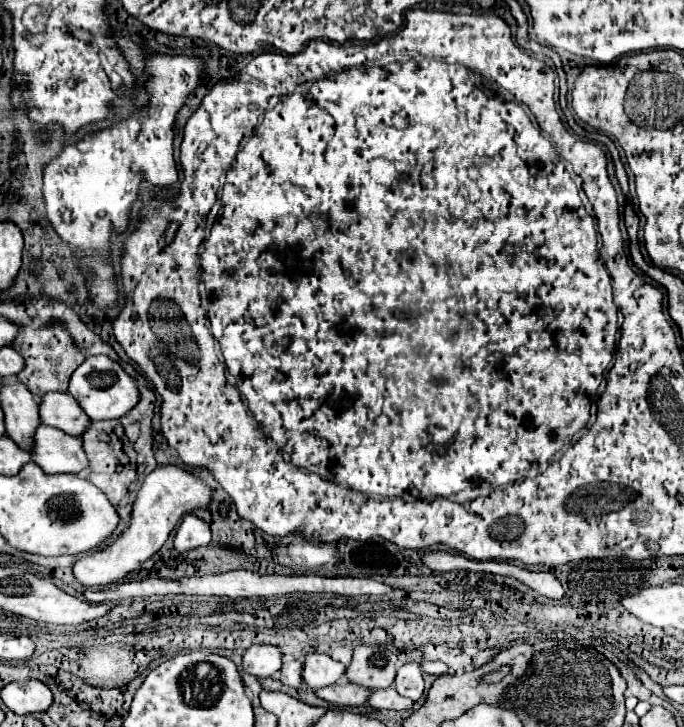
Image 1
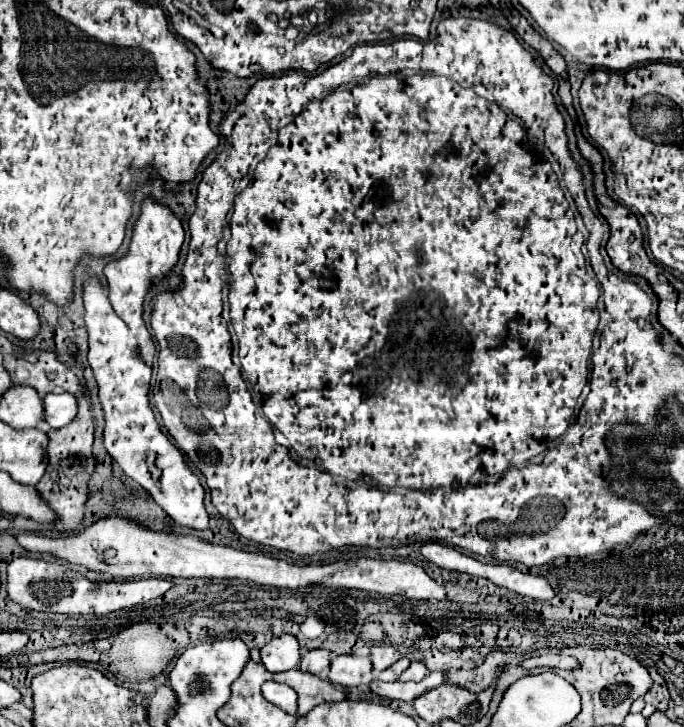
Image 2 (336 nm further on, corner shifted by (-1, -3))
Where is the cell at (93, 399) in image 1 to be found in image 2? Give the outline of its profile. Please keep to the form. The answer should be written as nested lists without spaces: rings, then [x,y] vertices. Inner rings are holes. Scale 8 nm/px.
[[[51,392],[43,398],[45,402],[45,422],[51,428],[63,428],[71,424],[77,416],[77,400],[69,392]]]

